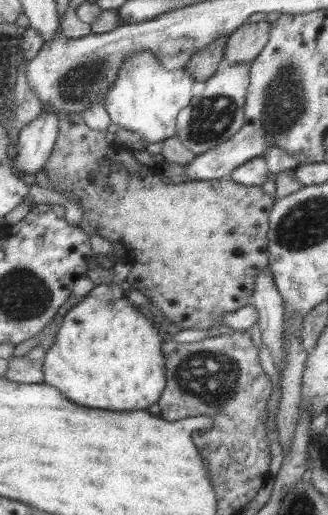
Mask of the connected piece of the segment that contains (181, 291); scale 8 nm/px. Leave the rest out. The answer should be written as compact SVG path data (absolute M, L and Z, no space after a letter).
M62 112L59 114L59 131L52 152L48 155L47 161L41 166L41 171L46 174L49 186L68 198L77 202L82 210L82 215L78 226L86 231L91 237L102 238L110 242L120 242L125 247L125 254L122 258L126 263L130 263L130 271L123 284L132 290L139 291L147 300L160 312L162 322L166 324L176 324L180 330L197 329L205 330L220 325L220 318L226 313L234 312L242 306L249 305L254 292L255 274L267 267L268 257L266 250L266 229L268 226L268 213L272 208L275 199L264 193L260 186L244 186L236 184L232 179L216 180L195 180L182 181L180 184L164 182L161 176L154 174L153 162L141 164L132 155L131 150L106 140L105 132L92 130L81 117L81 113Z

